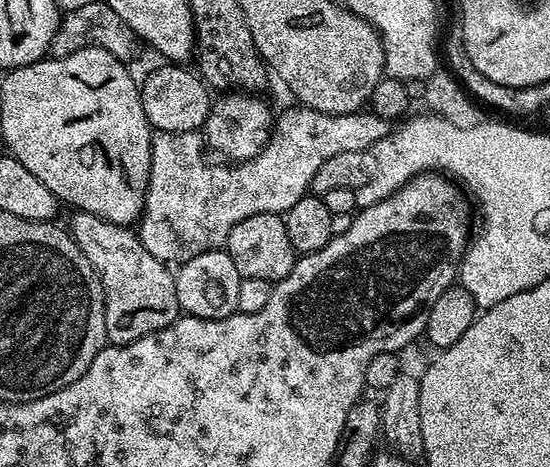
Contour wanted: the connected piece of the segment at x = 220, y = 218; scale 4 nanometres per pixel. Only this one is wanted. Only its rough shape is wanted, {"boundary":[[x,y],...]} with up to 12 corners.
{"boundary":[[369,111],[277,114],[268,142],[206,165],[201,132],[155,132],[140,243],[167,263],[284,215],[332,155],[392,128]]}

